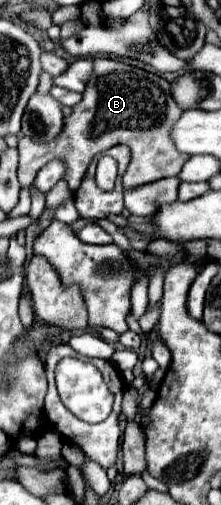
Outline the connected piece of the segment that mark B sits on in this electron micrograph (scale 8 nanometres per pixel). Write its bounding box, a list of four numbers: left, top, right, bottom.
[18,58,190,192]

